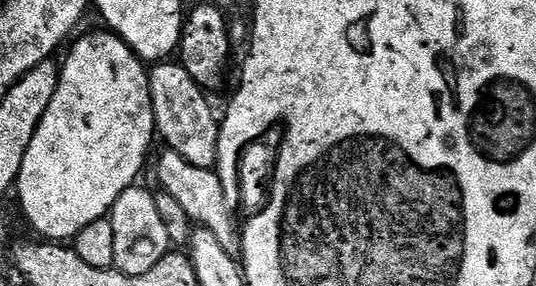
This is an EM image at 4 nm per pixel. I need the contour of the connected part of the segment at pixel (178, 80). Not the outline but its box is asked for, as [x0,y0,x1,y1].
[148,63,220,169]

